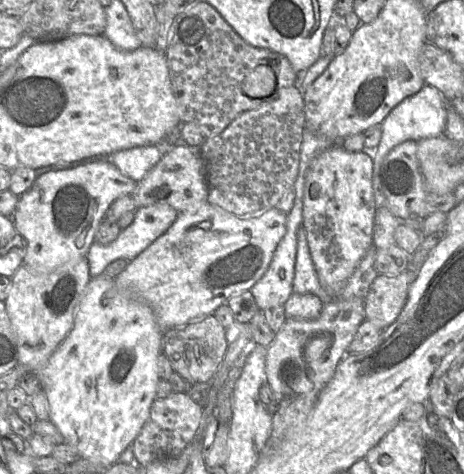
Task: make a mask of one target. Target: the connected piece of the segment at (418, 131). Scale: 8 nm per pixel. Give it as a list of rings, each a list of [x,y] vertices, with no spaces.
[[[425,84],[420,91],[405,98],[381,123],[381,138],[376,147],[376,154],[373,159],[373,191],[376,208],[385,206],[385,198],[380,185],[380,167],[386,155],[398,144],[407,141],[419,141],[444,135],[447,119],[447,101],[443,98],[440,91],[433,86]]]

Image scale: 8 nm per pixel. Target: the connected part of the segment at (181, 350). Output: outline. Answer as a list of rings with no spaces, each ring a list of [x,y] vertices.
[[[214,314],[173,327],[163,333],[162,351],[175,372],[190,382],[208,382],[219,368],[228,349],[225,328]]]

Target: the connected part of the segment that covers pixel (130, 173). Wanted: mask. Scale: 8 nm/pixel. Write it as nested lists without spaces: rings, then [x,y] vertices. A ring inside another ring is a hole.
[[[143,145],[114,152],[105,159],[114,164],[124,176],[139,182],[161,157],[155,145]]]

